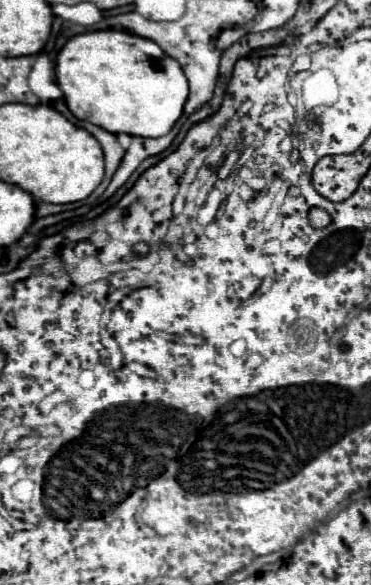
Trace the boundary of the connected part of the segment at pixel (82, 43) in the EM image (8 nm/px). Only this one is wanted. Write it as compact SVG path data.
M102 29L73 36L57 56L57 82L65 94L65 102L73 116L87 120L113 134L131 134L159 138L165 136L173 124L181 118L183 106L189 94L187 78L181 70L181 64L167 56L155 42L123 32L123 30Z

